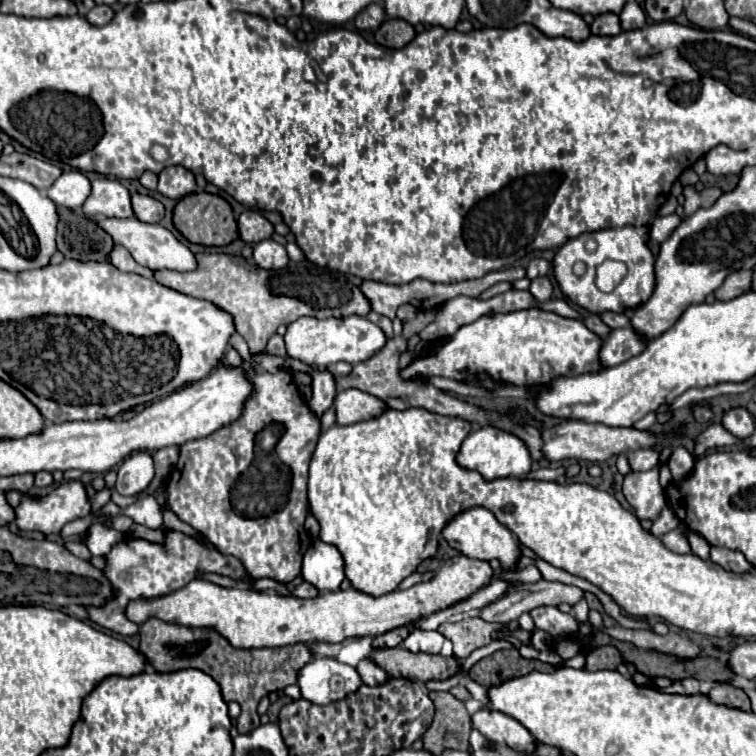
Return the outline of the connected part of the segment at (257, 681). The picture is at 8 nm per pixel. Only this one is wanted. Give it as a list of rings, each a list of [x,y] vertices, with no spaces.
[[[150,617],[140,625],[140,647],[146,663],[160,673],[172,673],[182,669],[200,669],[218,681],[224,701],[236,701],[242,713],[236,721],[240,733],[250,733],[260,725],[258,703],[272,691],[296,683],[296,673],[302,663],[308,663],[314,653],[306,643],[296,643],[276,649],[236,649],[212,627],[184,627],[180,623],[166,623],[158,617]]]

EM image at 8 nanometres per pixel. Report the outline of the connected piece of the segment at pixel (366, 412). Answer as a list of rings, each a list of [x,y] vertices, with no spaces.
[[[346,389],[336,395],[334,399],[334,409],[336,409],[336,423],[338,425],[352,425],[358,421],[372,419],[386,407],[382,399],[362,393],[358,389]]]

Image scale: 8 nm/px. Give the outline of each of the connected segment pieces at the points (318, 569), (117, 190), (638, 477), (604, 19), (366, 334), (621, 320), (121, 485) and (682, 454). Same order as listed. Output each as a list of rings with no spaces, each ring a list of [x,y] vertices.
[[[320,539],[304,553],[302,577],[318,591],[338,591],[344,581],[344,559],[334,545]]]
[[[96,179],[92,181],[92,193],[82,205],[82,211],[92,217],[120,217],[128,219],[132,217],[130,207],[130,195],[124,185],[116,179]]]
[[[654,467],[654,469],[644,471],[644,473],[630,471],[624,477],[622,493],[624,493],[626,501],[630,503],[630,511],[640,521],[644,521],[644,519],[656,521],[666,505],[664,491],[658,483],[658,469],[660,467]]]
[[[606,13],[606,15],[598,15],[594,19],[594,23],[590,25],[592,35],[602,35],[602,37],[614,37],[622,31],[620,27],[620,17],[614,13]]]
[[[350,315],[350,317],[330,317],[330,319],[314,319],[314,317],[300,317],[288,325],[286,335],[286,353],[294,359],[300,359],[306,365],[314,367],[328,367],[338,361],[346,361],[356,365],[368,357],[372,357],[378,349],[384,347],[386,337],[380,327],[370,323],[366,317]]]
[[[606,311],[606,313],[602,313],[600,317],[602,317],[602,321],[604,321],[608,327],[612,327],[612,329],[628,327],[628,325],[630,325],[630,317],[626,317],[624,313],[610,313],[610,311]]]
[[[138,451],[126,457],[124,463],[120,465],[118,479],[116,479],[116,491],[120,495],[136,495],[148,489],[152,479],[154,479],[152,457],[146,451]]]
[[[680,445],[678,448],[673,450],[672,457],[668,461],[668,467],[672,471],[672,477],[674,481],[686,477],[692,467],[694,467],[694,457],[690,455],[690,452],[687,449],[684,449],[684,446]]]

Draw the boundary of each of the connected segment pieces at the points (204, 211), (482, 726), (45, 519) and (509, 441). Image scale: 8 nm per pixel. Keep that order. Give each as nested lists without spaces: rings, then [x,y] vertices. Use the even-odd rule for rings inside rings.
[[[206,191],[194,193],[194,195],[186,195],[184,199],[178,201],[178,205],[174,207],[172,213],[172,221],[174,227],[190,241],[190,243],[198,243],[198,245],[228,245],[234,239],[238,239],[238,231],[236,231],[236,219],[232,215],[232,207],[218,195],[210,195]]]
[[[480,709],[472,715],[472,725],[478,729],[490,743],[504,743],[516,751],[530,753],[534,749],[534,741],[530,731],[522,727],[510,715],[492,709]]]
[[[64,481],[46,495],[24,495],[14,509],[16,525],[22,531],[40,531],[44,535],[58,535],[66,521],[76,521],[88,515],[88,495],[82,481]]]
[[[486,425],[486,427],[472,431],[464,439],[462,449],[458,453],[458,463],[466,469],[478,471],[484,479],[492,481],[492,479],[500,479],[500,477],[524,477],[532,467],[532,457],[530,457],[526,443],[520,437],[516,437],[510,431],[502,431],[498,427]]]

